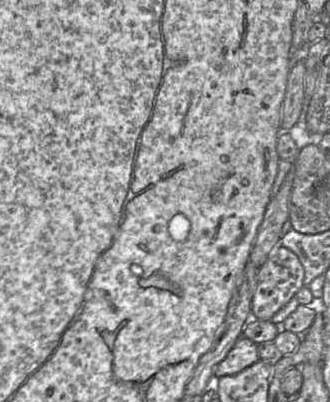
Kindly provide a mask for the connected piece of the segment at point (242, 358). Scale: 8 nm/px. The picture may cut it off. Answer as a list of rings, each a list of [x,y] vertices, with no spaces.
[[[241,336],[227,356],[215,367],[215,375],[220,378],[225,375],[235,375],[256,363],[259,358],[258,344]]]

